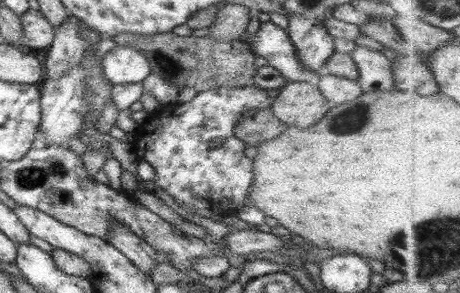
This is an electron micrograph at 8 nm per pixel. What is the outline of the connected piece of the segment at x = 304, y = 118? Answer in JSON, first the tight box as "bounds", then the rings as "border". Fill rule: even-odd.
{"bounds":[271,82,333,128],"border":[[[287,82],[271,104],[271,113],[288,126],[306,128],[315,125],[333,105],[308,82]]]}

